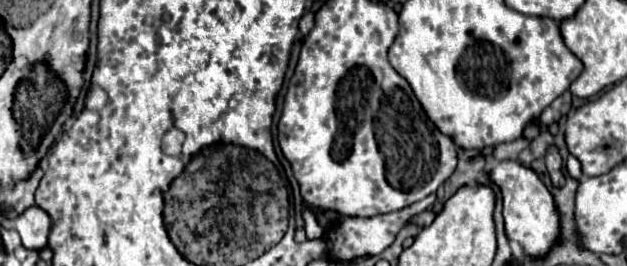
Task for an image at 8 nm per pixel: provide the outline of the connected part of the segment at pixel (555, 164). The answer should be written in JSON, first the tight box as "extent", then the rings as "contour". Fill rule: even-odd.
{"extent":[545,145,565,185],"contour":[[[553,145],[549,147],[547,151],[547,157],[545,157],[545,163],[547,163],[547,169],[549,169],[549,175],[551,175],[551,181],[553,185],[563,185],[565,183],[565,177],[561,173],[561,157],[559,157],[559,149]]]}

